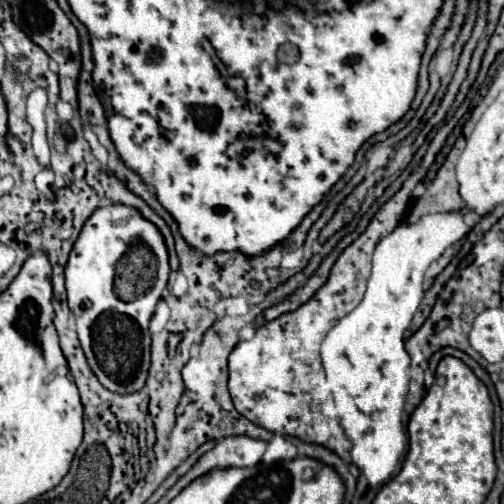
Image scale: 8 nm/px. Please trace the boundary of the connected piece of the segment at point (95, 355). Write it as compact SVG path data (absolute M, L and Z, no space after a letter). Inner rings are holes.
M109 204L97 208L85 222L65 266L65 286L89 368L107 390L133 394L147 384L151 366L149 320L167 286L167 276L163 236L137 210Z

